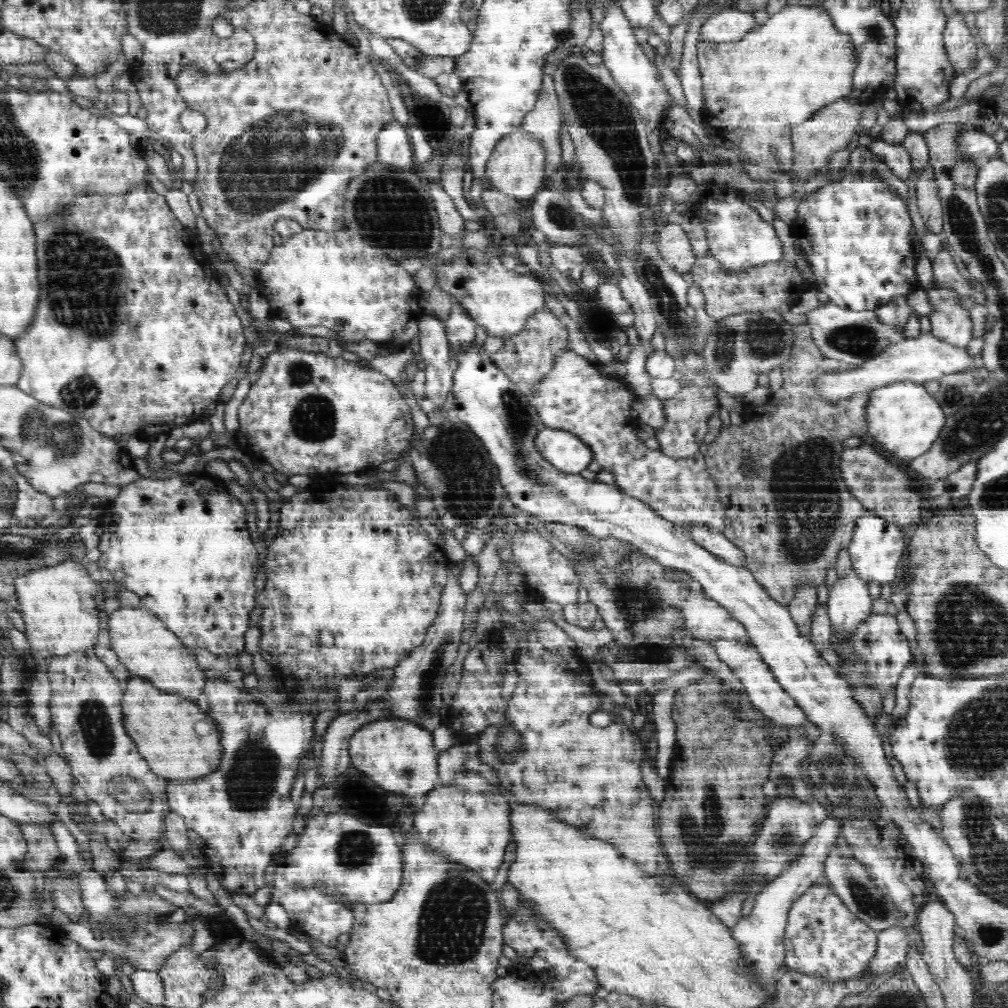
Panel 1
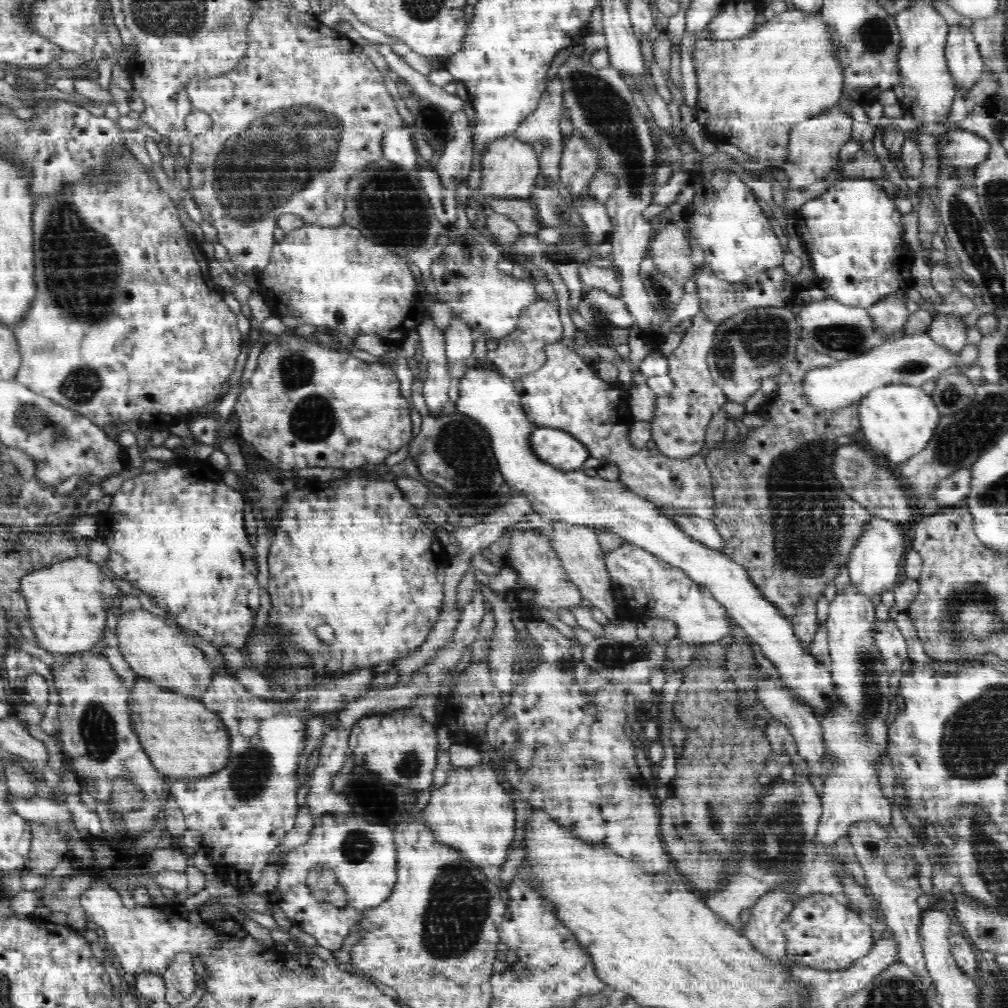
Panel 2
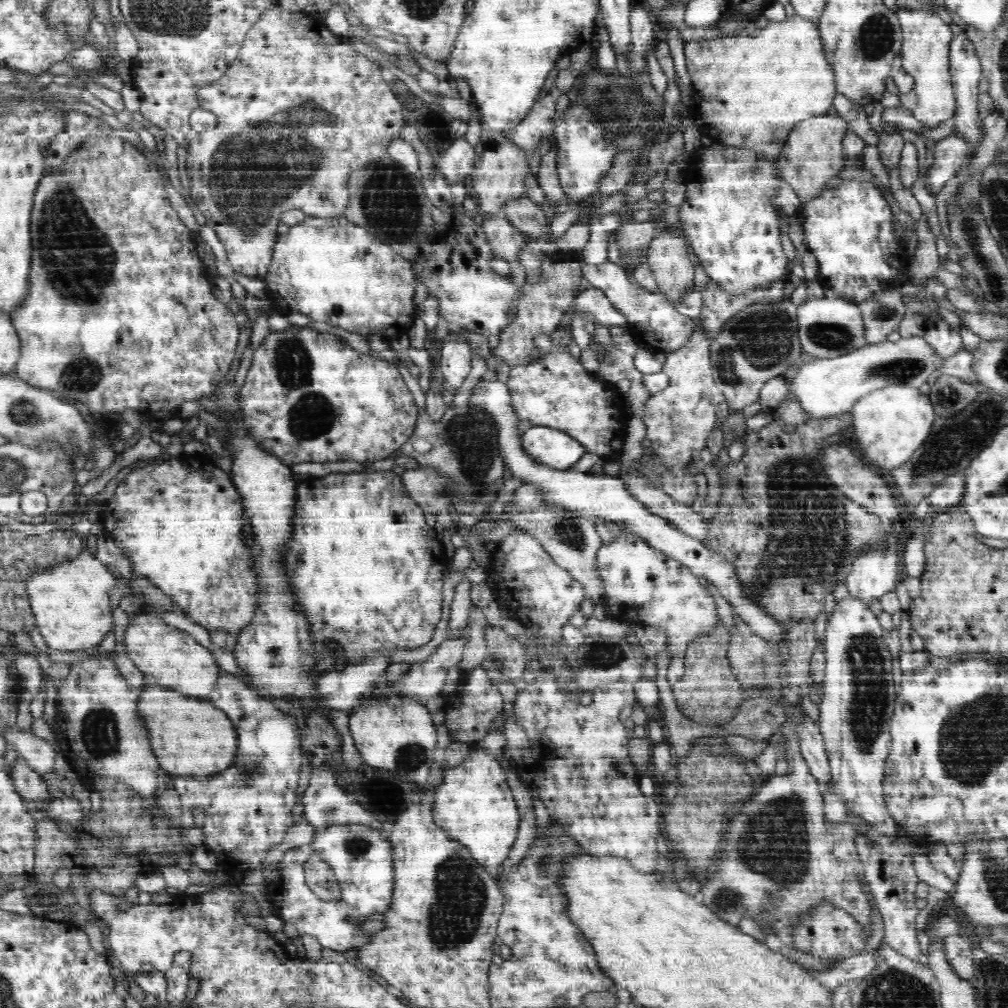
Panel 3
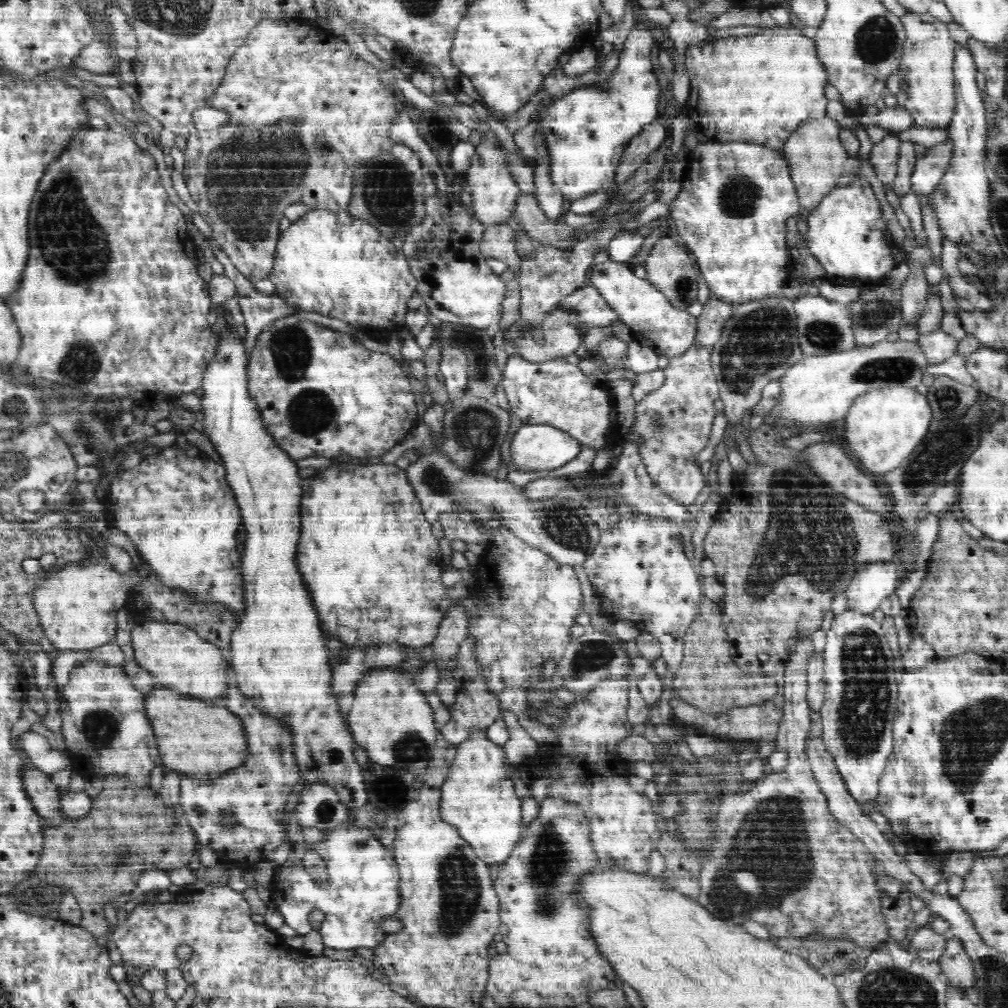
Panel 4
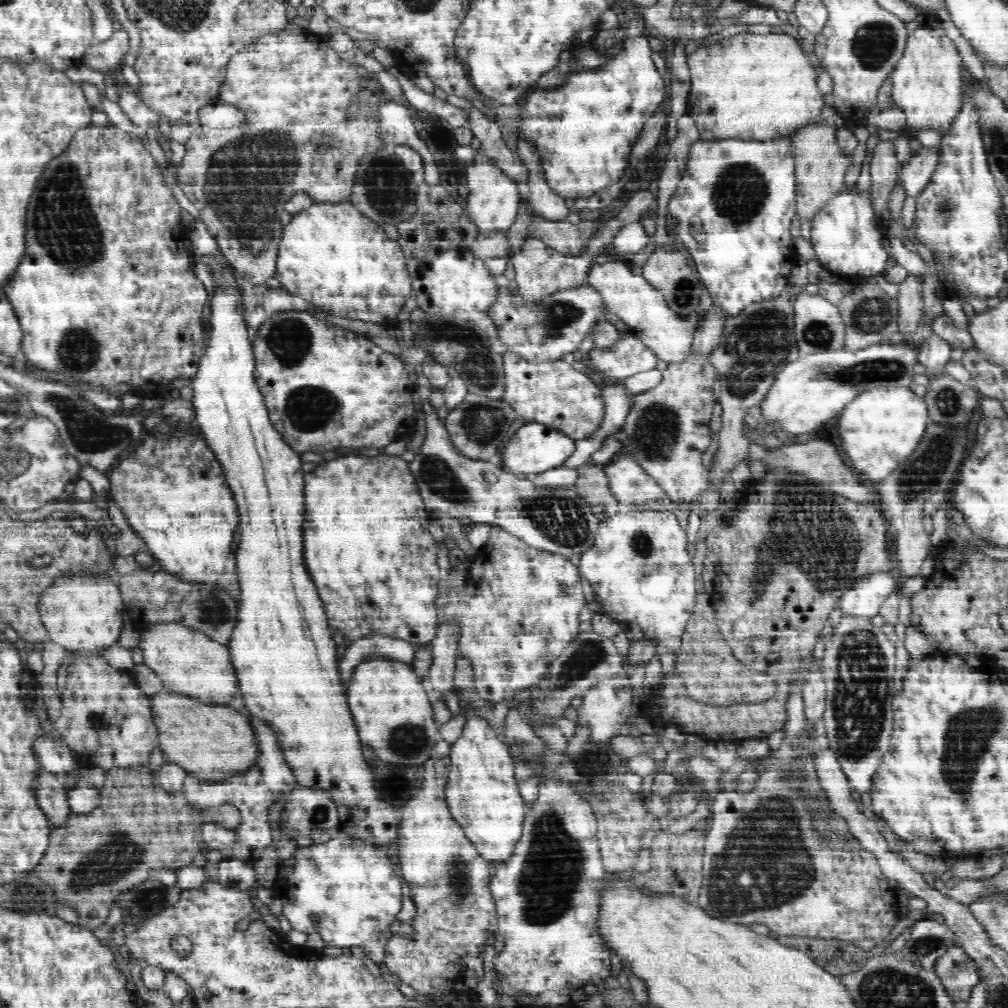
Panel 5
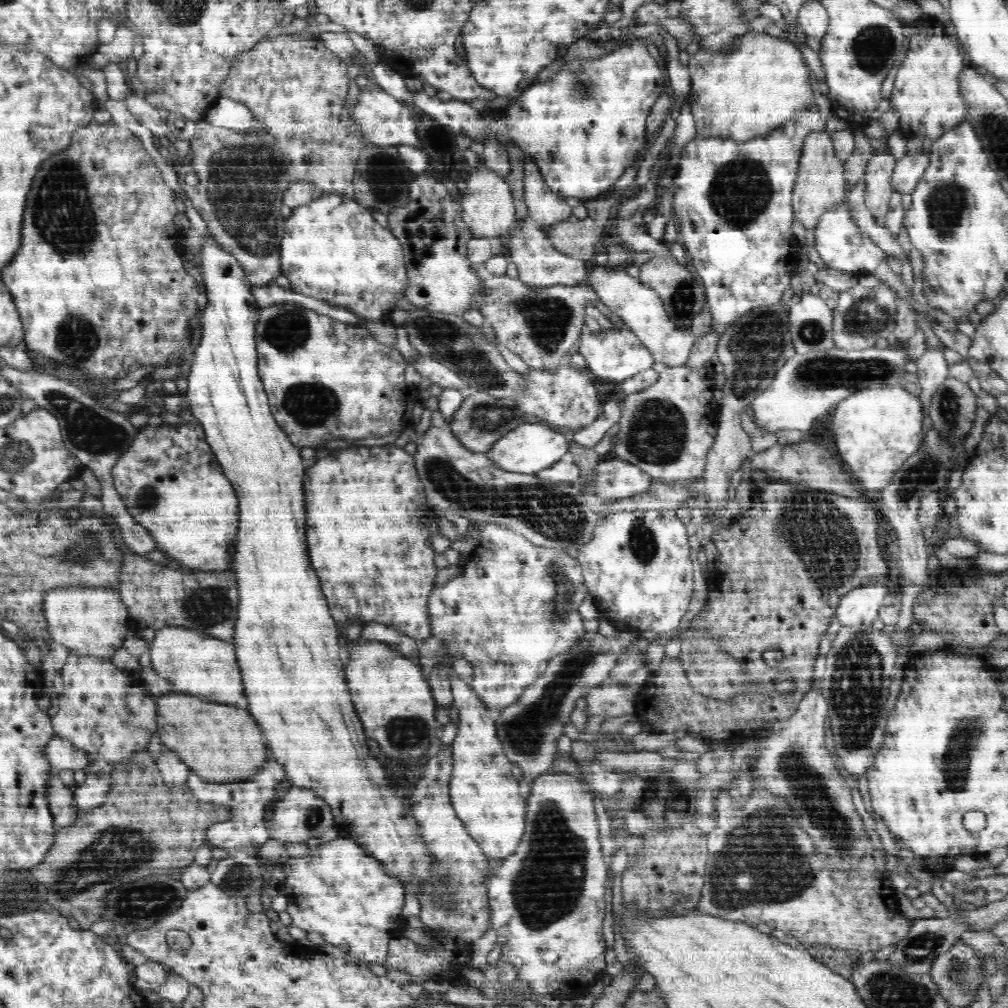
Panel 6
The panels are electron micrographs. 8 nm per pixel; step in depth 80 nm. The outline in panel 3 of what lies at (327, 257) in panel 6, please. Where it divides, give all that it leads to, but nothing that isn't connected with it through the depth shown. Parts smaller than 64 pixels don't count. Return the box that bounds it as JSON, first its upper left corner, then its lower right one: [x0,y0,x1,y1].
[263,214,417,340]

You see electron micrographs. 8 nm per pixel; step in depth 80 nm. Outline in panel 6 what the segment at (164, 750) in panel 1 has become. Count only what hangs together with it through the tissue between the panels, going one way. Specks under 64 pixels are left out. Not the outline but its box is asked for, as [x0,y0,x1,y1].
[156,693,266,783]

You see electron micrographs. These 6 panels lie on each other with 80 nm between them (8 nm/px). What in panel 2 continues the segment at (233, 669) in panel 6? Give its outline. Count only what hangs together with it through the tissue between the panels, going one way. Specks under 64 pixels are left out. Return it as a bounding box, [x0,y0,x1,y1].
[114,606,214,698]

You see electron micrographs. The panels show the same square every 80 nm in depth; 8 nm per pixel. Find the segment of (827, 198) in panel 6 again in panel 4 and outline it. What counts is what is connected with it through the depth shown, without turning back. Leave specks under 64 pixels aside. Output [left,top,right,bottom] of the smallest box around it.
[783,117,906,250]

